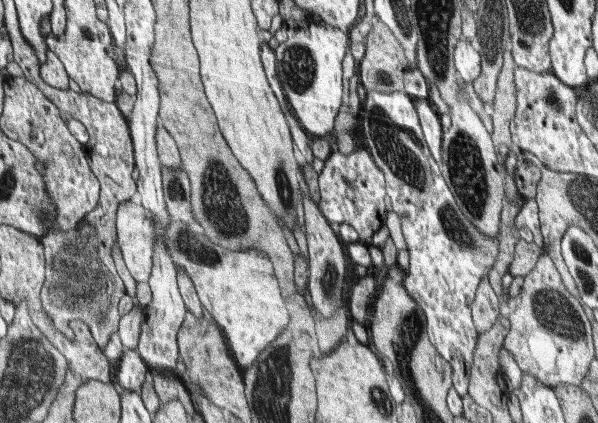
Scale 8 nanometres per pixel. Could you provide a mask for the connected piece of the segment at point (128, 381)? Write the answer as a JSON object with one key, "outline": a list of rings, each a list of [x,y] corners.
{"outline":[[[124,349],[121,358],[118,360],[116,387],[121,386],[132,392],[141,392],[145,375],[151,372],[145,361],[141,360],[138,349]]]}

